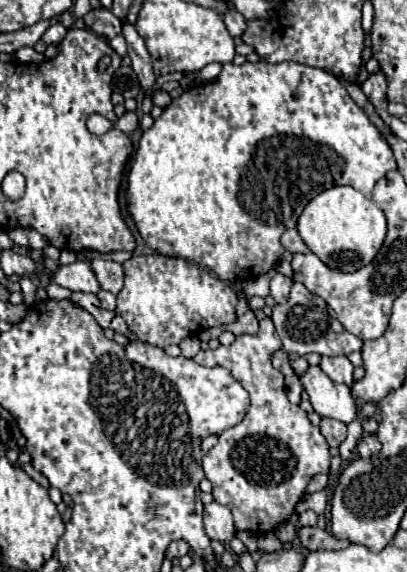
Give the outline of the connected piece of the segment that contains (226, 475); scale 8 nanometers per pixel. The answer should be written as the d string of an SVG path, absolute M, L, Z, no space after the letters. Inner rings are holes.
M264 317L260 321L258 335L238 335L232 345L218 347L214 351L212 349L200 351L194 357L196 363L206 365L206 367L214 367L214 365L228 367L232 371L232 375L236 375L236 379L240 379L240 383L244 383L244 389L250 393L248 415L244 417L242 423L226 429L218 437L218 443L204 455L202 467L204 467L206 479L212 483L214 499L232 511L236 529L248 531L254 535L274 531L280 523L288 521L294 513L296 503L304 497L308 481L316 473L328 473L328 469L330 469L330 453L328 453L326 439L322 437L320 429L310 423L306 411L302 411L300 405L292 405L288 401L286 389L284 389L284 375L272 367L270 355L280 347L282 347L282 343L280 343L280 337L276 335L272 319Z

